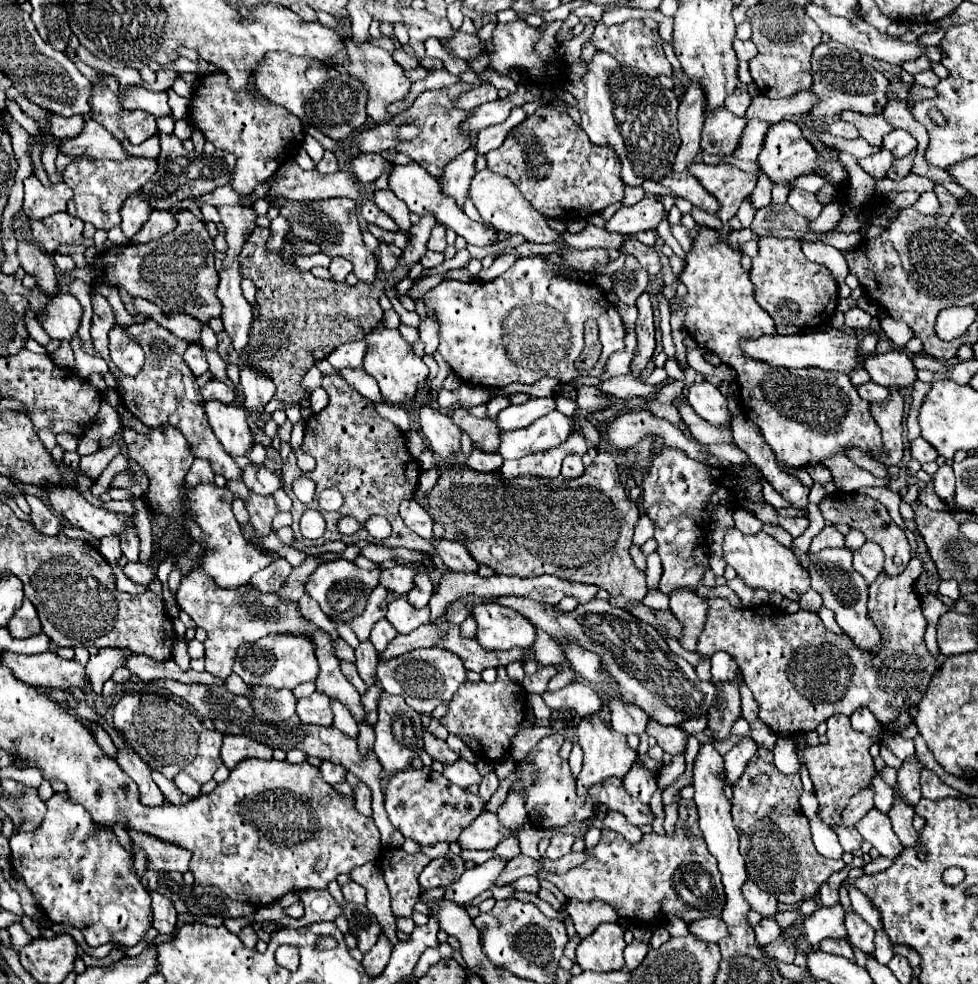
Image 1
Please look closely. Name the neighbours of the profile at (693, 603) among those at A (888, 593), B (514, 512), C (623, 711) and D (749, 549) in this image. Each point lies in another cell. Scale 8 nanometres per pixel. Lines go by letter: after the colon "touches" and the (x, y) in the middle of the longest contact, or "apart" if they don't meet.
A: touches (705, 624)
B: touches (677, 620)
C: apart
D: apart

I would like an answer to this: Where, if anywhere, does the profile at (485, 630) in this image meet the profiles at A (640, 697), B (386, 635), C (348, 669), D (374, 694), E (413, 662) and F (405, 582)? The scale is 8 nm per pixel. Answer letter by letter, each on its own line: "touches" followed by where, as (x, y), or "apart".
A: touches (518, 612)
B: apart
C: apart
D: apart
E: apart
F: apart

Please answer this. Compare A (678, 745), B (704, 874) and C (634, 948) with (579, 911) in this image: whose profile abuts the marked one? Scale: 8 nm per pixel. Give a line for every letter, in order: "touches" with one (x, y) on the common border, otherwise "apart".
A: apart
B: touches (598, 899)
C: apart

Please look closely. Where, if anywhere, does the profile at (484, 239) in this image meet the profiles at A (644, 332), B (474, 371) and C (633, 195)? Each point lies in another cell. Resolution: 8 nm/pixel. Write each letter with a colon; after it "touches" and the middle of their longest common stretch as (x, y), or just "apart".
A: apart
B: apart
C: apart

